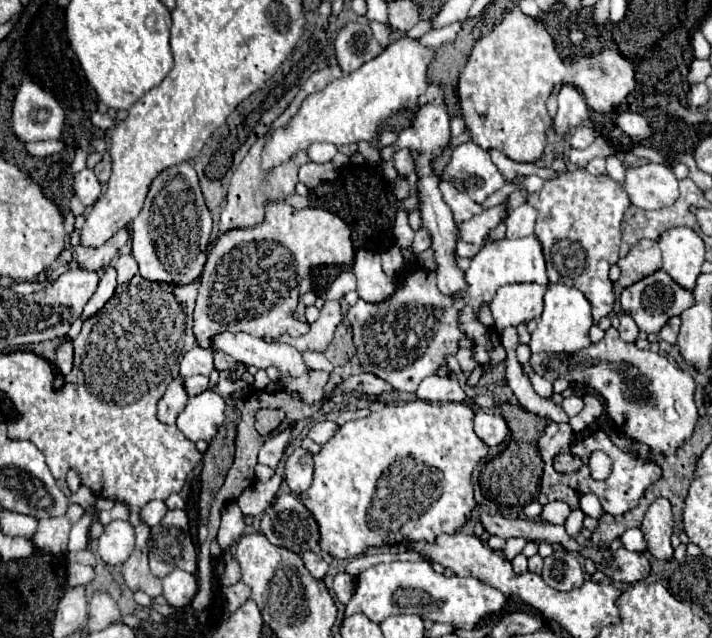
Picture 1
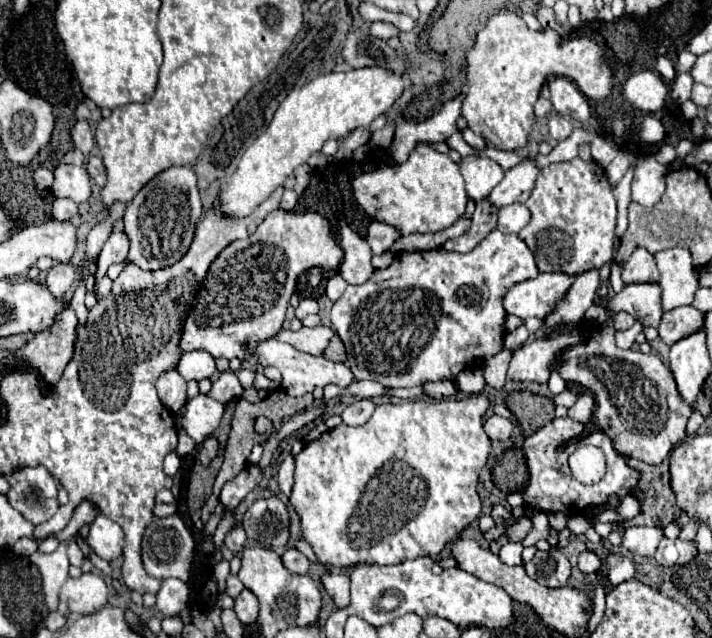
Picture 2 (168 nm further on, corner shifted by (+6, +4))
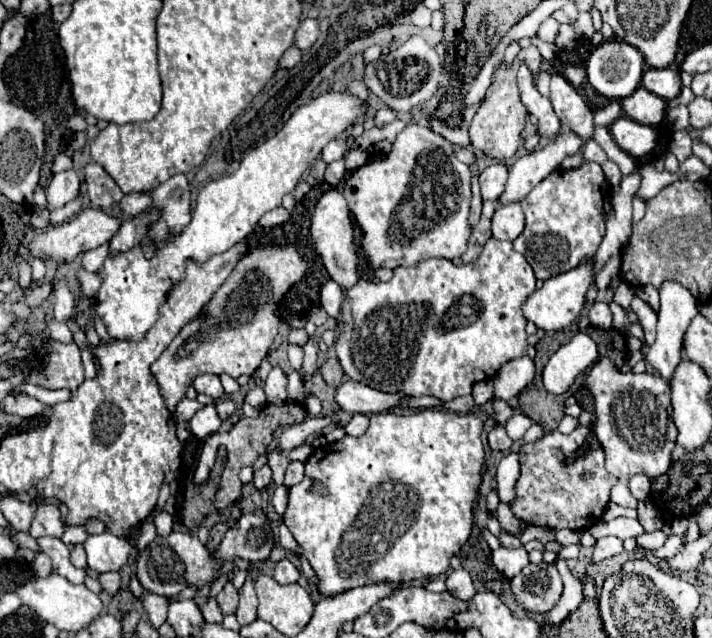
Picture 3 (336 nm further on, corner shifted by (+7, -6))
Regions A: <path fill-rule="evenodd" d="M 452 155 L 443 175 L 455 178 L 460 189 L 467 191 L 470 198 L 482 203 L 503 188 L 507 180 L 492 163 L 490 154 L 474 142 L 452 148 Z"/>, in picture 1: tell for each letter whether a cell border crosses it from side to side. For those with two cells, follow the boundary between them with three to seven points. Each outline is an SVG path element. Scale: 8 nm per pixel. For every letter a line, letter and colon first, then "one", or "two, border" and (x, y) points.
A: one

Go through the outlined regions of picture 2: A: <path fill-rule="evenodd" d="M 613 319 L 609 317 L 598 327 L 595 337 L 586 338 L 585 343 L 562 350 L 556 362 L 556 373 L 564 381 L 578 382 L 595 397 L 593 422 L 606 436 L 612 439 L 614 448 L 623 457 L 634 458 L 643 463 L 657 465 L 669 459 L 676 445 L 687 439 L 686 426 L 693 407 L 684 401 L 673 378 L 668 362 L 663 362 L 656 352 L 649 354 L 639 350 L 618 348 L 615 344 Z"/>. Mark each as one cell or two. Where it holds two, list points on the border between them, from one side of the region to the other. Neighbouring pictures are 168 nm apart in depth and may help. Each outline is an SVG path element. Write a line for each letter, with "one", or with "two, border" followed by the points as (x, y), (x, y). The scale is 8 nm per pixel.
A: one

